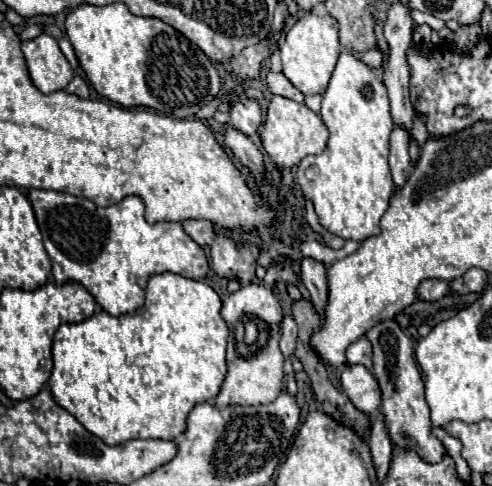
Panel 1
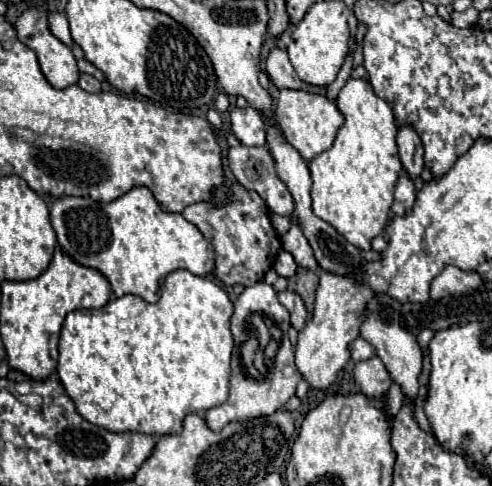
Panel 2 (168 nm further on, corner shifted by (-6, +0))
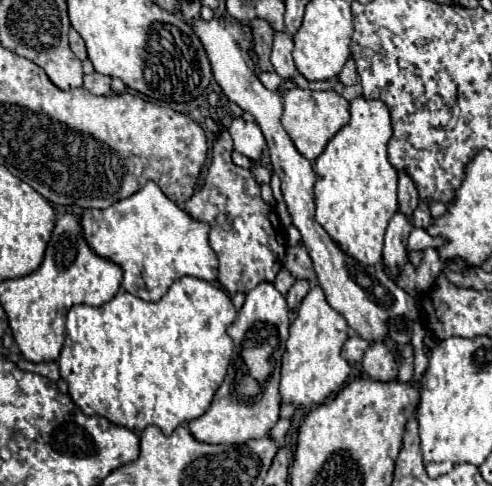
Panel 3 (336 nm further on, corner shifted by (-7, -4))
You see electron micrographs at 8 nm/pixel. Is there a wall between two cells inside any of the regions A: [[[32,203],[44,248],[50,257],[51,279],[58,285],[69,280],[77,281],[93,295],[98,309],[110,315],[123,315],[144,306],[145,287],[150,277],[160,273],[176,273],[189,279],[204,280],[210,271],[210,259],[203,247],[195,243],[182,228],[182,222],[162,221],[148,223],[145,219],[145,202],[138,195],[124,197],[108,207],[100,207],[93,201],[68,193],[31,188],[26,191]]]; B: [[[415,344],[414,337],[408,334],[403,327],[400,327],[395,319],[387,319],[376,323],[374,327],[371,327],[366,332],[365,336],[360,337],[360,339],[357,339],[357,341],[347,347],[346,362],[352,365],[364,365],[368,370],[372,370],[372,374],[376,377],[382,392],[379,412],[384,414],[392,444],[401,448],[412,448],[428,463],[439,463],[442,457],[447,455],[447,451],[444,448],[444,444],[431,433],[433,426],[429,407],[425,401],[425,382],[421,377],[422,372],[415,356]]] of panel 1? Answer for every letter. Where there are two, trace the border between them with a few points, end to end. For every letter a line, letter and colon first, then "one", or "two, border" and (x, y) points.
A: one
B: two, border (364, 336), (372, 348), (372, 369)

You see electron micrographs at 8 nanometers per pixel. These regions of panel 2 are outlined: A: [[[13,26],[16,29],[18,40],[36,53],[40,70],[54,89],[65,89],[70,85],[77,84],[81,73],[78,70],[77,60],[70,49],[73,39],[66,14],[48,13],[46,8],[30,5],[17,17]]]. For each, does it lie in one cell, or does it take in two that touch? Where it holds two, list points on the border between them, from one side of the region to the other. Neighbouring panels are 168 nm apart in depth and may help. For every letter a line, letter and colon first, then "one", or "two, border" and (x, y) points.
A: two, border (49, 13), (46, 17), (49, 30), (70, 47)

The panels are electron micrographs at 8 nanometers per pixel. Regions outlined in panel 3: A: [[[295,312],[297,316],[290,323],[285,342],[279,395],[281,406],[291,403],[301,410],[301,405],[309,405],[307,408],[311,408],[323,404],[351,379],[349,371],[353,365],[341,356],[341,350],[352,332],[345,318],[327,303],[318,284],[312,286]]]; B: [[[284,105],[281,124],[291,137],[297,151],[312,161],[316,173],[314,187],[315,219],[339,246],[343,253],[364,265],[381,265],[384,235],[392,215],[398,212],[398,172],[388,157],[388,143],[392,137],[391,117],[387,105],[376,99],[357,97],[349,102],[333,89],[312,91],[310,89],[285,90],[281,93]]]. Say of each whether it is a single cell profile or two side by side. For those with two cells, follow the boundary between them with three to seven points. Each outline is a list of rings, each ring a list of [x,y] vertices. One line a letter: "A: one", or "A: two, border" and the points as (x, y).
A: one
B: two, border (350, 102), (348, 106), (348, 120), (326, 143), (313, 163)

